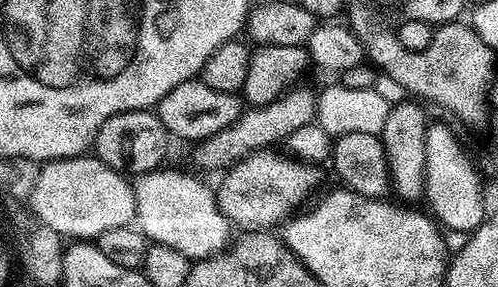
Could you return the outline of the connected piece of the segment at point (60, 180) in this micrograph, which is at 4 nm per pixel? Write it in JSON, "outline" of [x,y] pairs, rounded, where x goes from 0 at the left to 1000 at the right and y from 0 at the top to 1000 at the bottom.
{"outline":[[[191,544],[161,551],[112,551],[80,582],[74,624],[66,634],[66,666],[58,676],[58,704],[74,742],[72,770],[86,787],[110,794],[139,836],[193,836],[211,801],[261,784],[275,756],[271,690],[261,624],[241,592],[225,592]]]}

